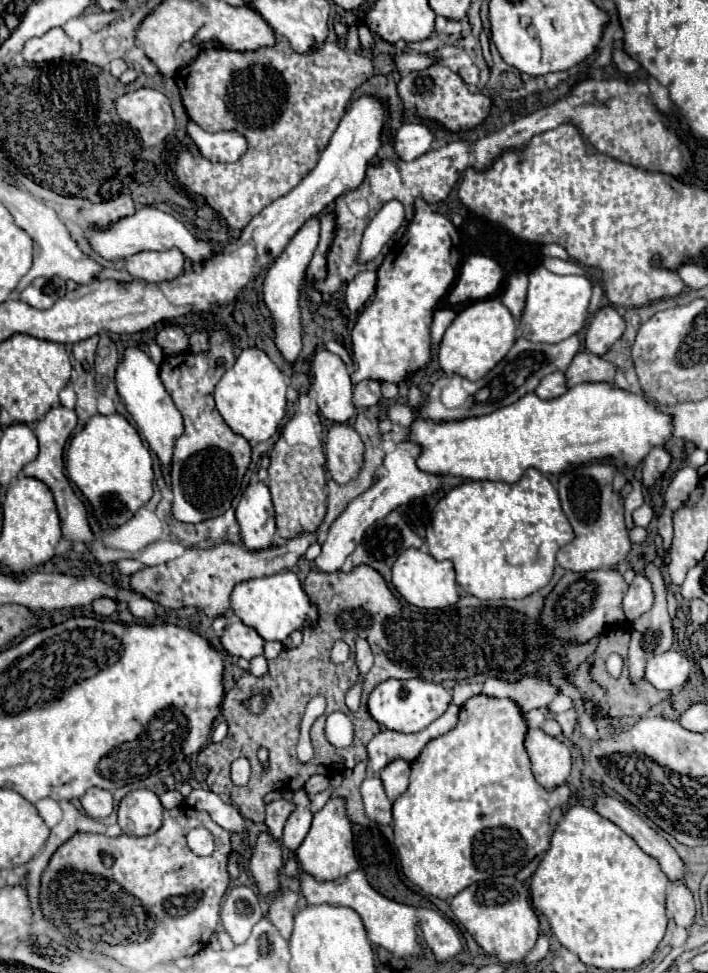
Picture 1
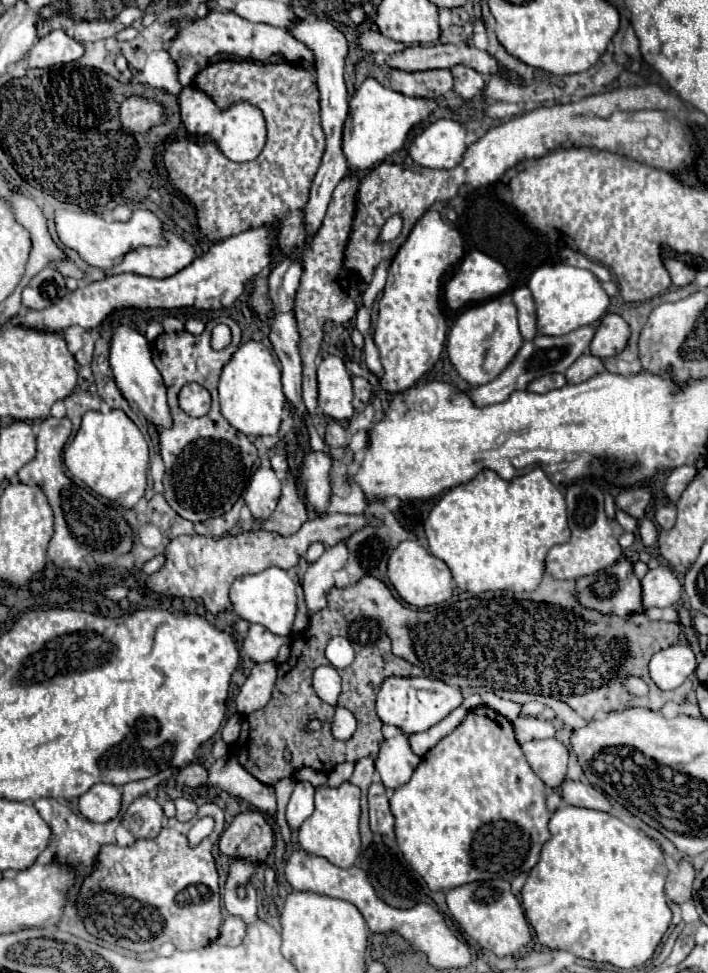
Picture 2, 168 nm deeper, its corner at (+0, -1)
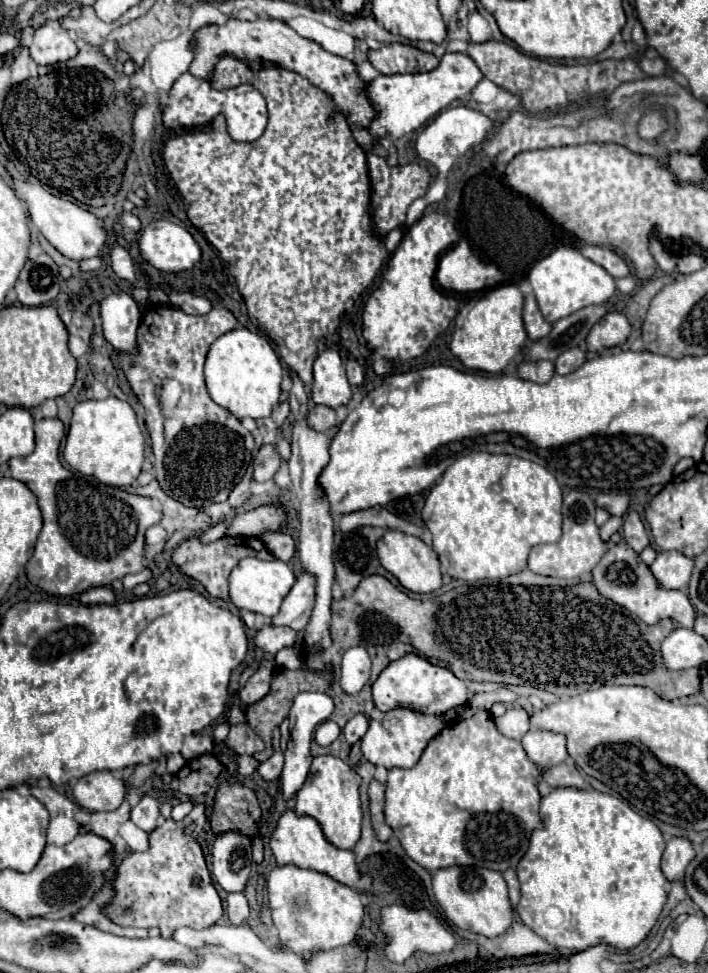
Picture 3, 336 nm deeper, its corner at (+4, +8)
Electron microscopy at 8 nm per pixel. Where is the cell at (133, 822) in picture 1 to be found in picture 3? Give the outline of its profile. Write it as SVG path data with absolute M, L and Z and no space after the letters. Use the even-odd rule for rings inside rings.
M143 796L141 802L131 810L131 822L145 832L153 832L159 818L159 804L151 796Z

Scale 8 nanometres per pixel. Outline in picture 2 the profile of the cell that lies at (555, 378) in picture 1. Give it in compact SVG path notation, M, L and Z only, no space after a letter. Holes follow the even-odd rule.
M551 373L551 375L545 375L545 377L539 377L539 379L531 381L527 389L531 393L547 393L547 391L553 391L553 389L561 389L565 383L567 383L565 375Z

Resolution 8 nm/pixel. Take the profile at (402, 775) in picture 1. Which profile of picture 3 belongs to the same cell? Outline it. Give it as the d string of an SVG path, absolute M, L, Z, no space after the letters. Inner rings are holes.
M393 708L383 716L383 720L369 722L367 734L361 738L361 752L375 766L413 768L419 762L429 740L433 740L443 728L445 728L443 716L423 714L411 708Z

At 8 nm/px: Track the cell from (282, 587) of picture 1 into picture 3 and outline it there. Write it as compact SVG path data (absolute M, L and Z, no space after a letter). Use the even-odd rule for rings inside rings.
M243 558L229 576L229 596L239 610L251 610L255 614L273 618L279 612L279 606L293 588L293 584L295 584L295 574L287 562L277 558L275 560Z

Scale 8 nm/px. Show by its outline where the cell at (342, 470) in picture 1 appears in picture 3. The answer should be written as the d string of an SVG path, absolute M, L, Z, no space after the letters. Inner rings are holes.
M313 406L307 414L307 422L317 432L331 432L337 426L337 416L329 406Z

